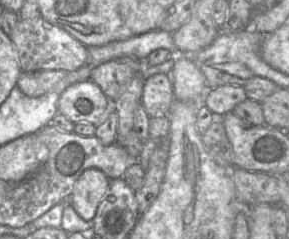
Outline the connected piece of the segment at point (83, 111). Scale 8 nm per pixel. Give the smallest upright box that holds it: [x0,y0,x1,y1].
[58,80,113,124]

